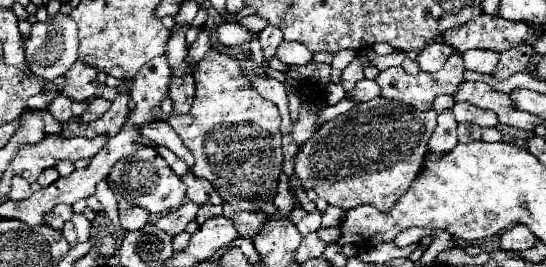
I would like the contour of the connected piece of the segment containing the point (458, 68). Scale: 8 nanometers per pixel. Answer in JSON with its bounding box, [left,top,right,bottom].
[375,53,463,111]

